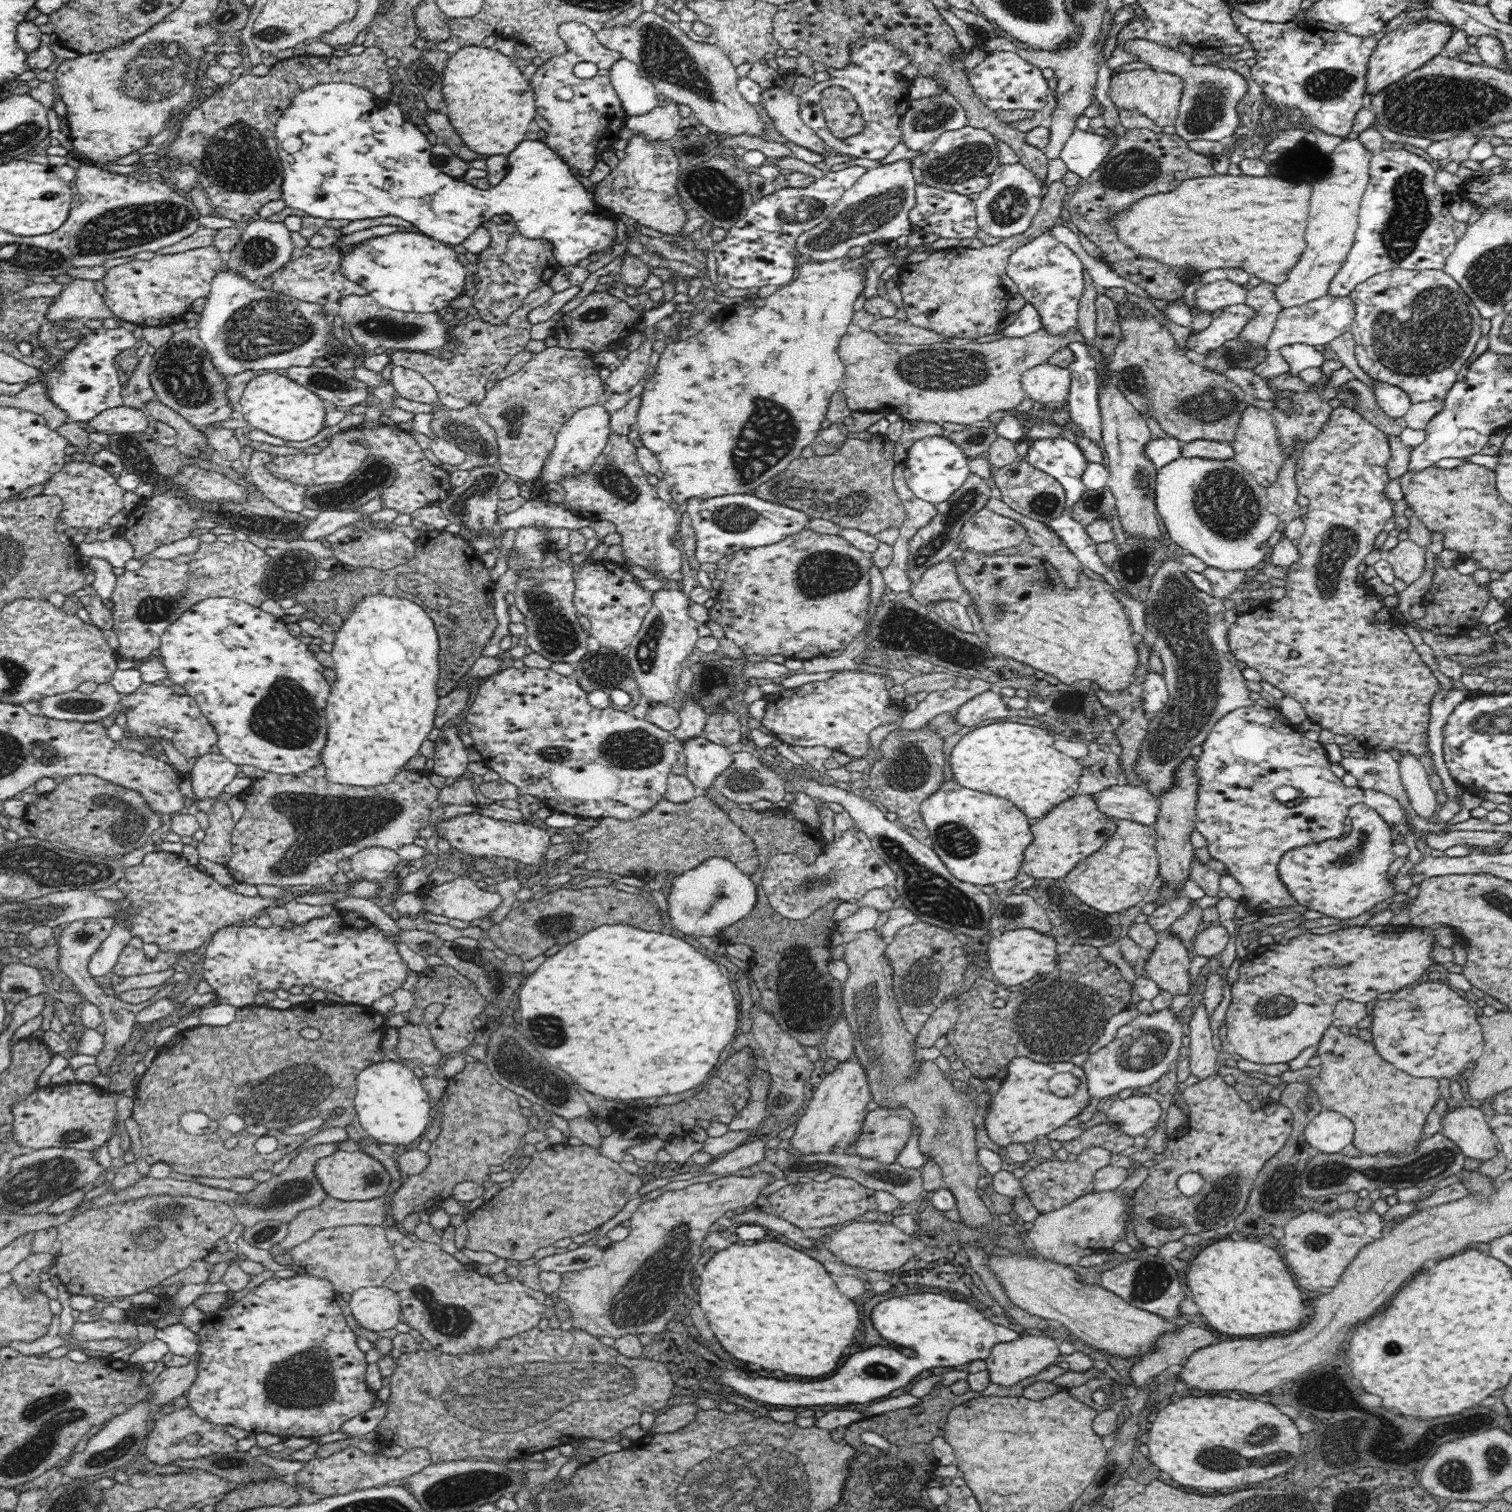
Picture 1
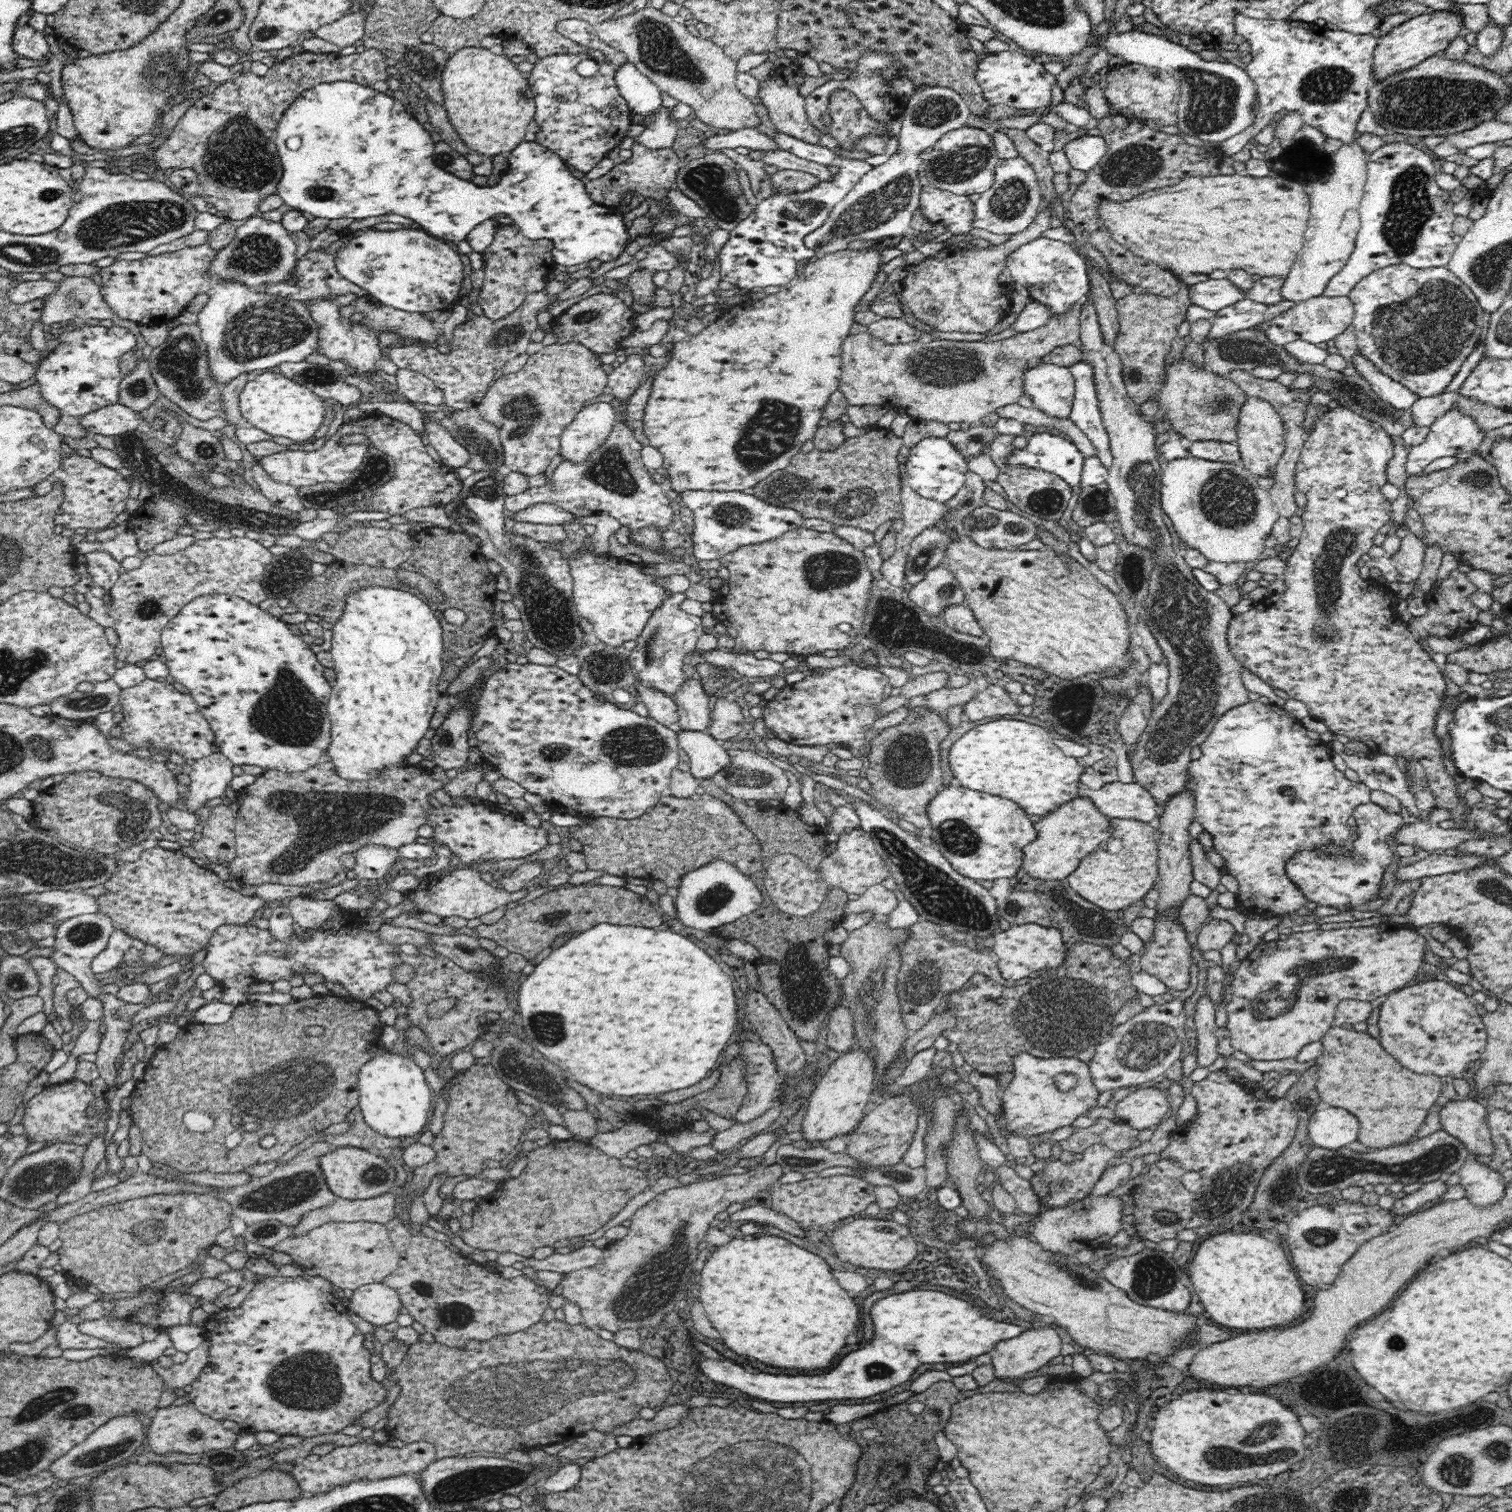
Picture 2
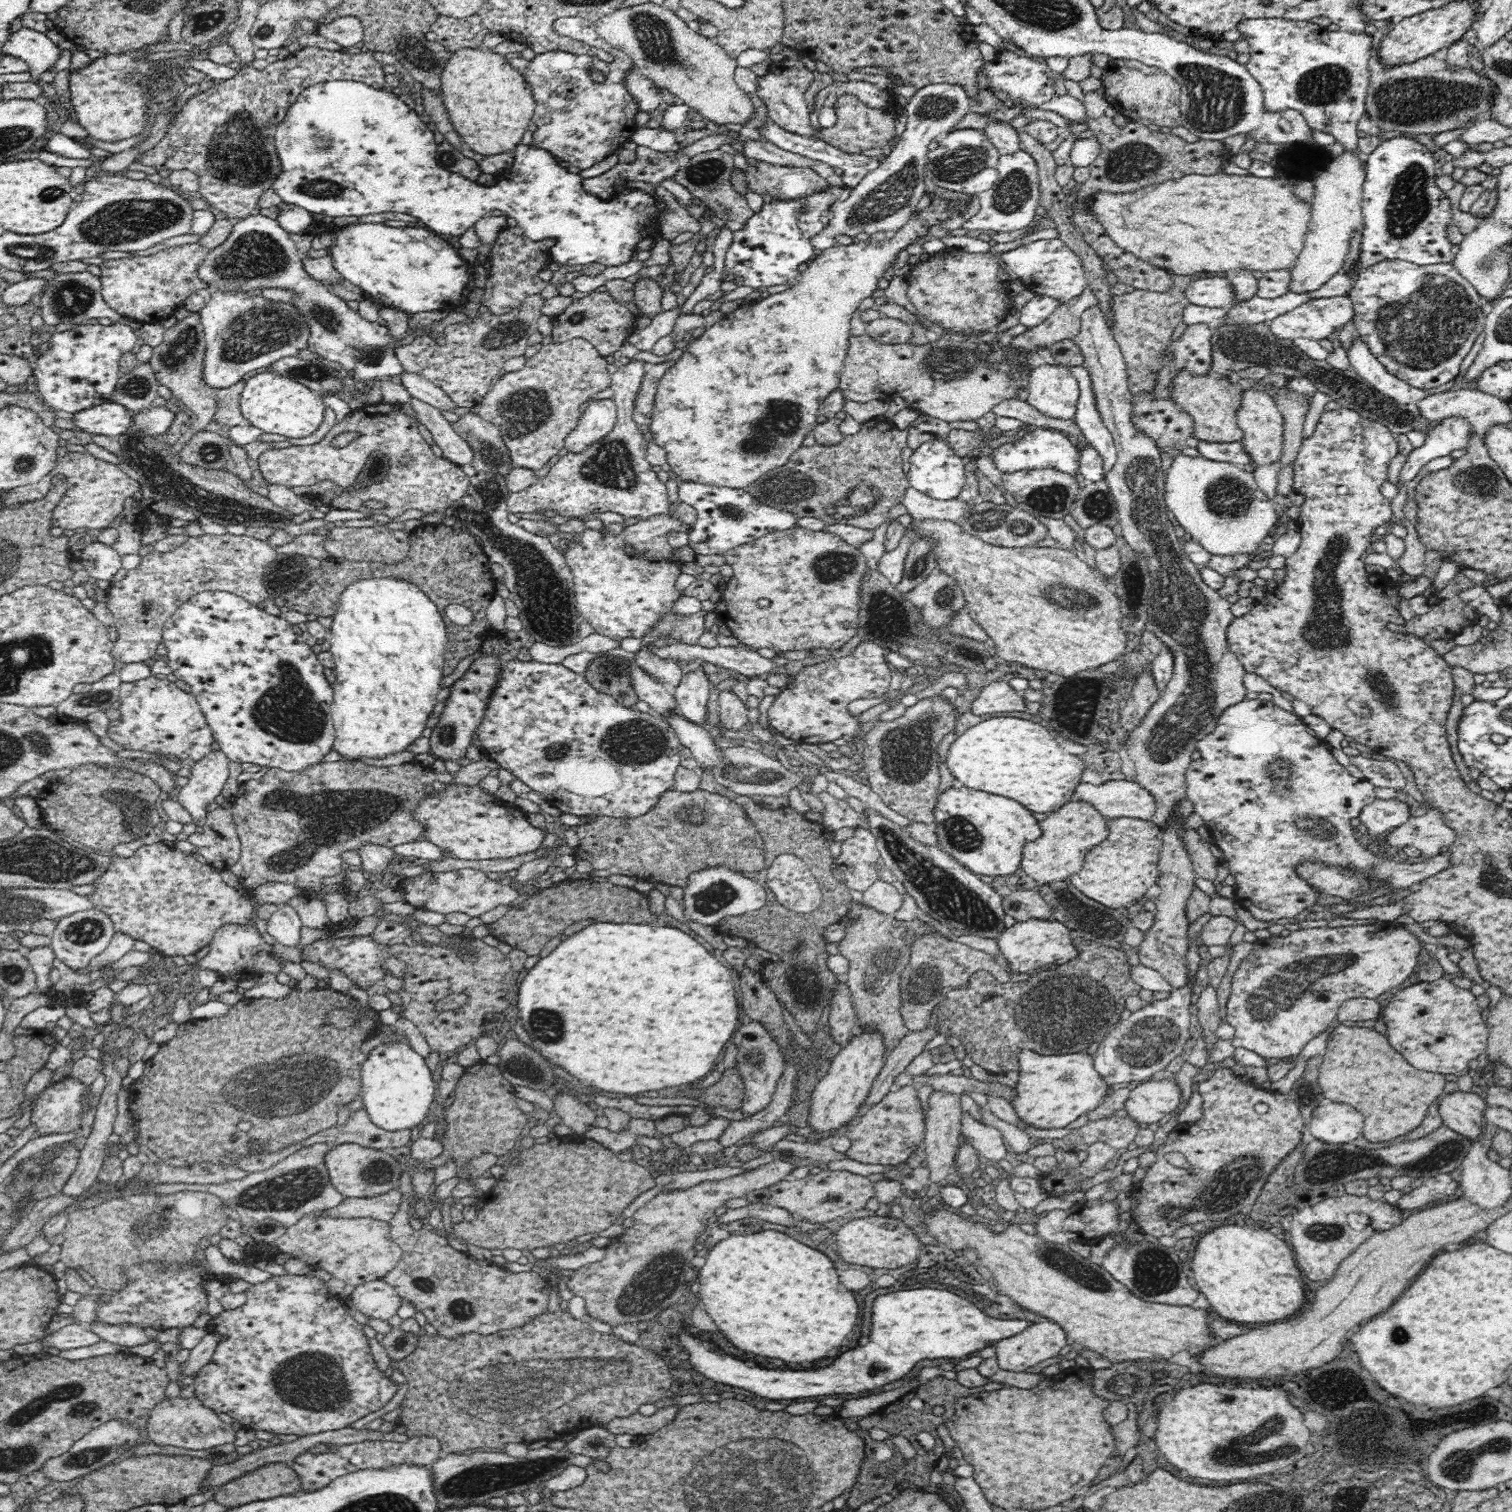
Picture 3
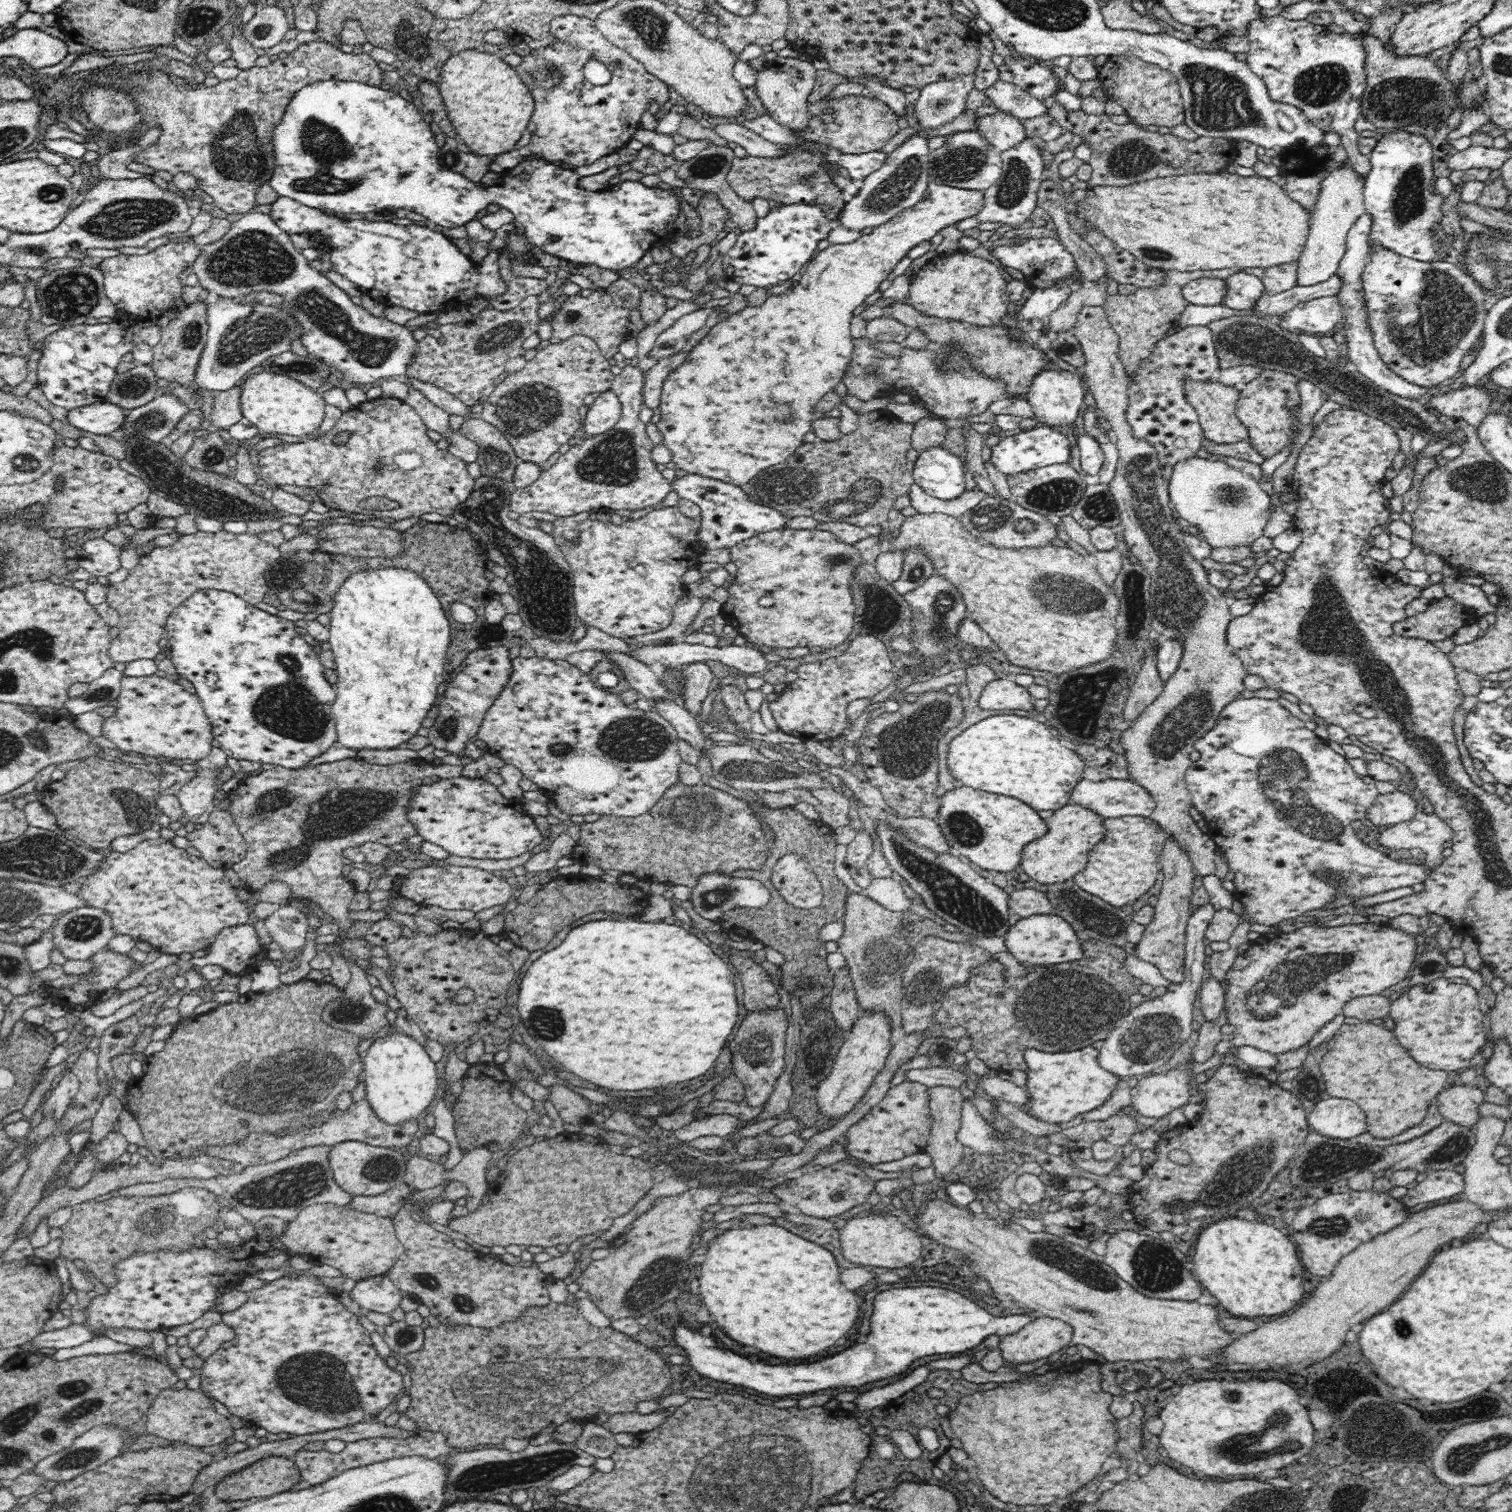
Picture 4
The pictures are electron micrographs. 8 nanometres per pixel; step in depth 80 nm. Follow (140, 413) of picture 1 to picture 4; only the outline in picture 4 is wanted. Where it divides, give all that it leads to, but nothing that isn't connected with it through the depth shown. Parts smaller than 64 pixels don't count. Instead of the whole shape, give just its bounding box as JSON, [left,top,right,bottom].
[67,400,129,436]

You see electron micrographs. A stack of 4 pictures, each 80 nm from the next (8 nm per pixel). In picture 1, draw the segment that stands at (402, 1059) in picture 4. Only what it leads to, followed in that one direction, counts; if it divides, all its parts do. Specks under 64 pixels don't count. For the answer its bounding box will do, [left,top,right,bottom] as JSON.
[354,1061,433,1150]

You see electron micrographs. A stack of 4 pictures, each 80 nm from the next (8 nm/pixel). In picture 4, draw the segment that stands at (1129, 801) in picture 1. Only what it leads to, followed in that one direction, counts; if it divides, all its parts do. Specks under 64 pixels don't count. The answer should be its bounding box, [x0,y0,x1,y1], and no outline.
[1069,779,1156,819]

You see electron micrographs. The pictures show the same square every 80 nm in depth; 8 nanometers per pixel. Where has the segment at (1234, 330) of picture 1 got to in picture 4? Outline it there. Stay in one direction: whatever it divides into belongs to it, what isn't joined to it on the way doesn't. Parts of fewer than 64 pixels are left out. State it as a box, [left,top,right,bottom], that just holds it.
[1248,131,1446,318]

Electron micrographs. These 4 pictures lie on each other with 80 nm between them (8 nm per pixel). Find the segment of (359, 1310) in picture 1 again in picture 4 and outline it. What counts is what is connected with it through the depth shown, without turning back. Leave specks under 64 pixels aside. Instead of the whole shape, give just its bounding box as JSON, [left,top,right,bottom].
[349,1275,404,1315]

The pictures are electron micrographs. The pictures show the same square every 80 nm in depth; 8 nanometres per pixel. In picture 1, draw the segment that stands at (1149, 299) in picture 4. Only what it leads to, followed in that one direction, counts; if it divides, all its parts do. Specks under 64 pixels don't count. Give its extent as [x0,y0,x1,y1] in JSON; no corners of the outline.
[1110,315,1250,442]

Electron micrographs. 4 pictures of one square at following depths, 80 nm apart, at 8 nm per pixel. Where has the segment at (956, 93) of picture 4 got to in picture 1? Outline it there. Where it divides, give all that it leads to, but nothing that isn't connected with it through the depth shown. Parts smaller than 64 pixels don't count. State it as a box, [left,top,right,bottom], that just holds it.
[791,93,968,264]

